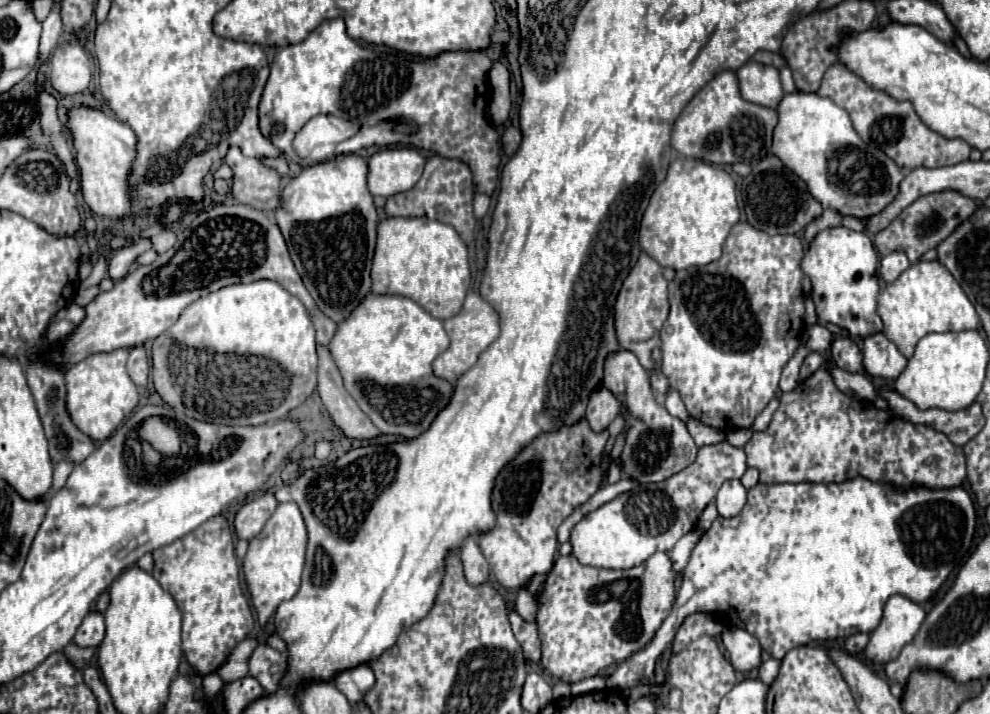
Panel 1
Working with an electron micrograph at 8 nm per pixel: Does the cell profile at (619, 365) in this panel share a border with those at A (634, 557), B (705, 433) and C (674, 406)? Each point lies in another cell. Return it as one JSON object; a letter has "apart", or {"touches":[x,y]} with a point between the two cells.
{"A":{"touches":[672,474]},"B":{"touches":[690,435]},"C":{"touches":[669,412]}}

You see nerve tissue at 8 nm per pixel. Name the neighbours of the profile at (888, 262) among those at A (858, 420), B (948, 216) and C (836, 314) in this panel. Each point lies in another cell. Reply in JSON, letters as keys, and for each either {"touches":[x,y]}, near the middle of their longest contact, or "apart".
{"A":"apart","B":{"touches":[902,253]},"C":{"touches":[878,269]}}

